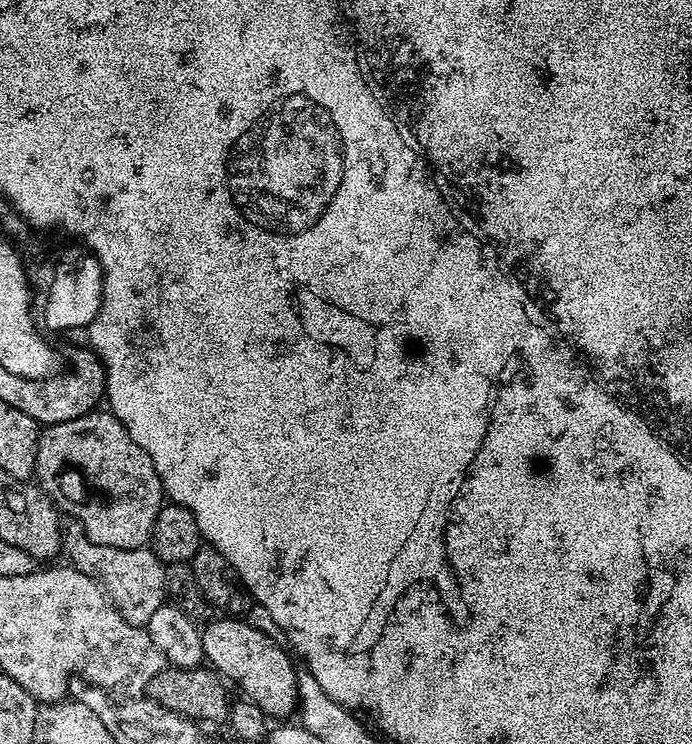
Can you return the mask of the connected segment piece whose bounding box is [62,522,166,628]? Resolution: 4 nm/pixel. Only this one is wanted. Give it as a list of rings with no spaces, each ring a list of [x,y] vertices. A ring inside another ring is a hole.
[[[75,522],[69,523],[62,532],[62,544],[68,548],[71,567],[77,572],[86,574],[95,584],[100,586],[105,596],[120,611],[122,618],[130,622],[130,626],[144,628],[154,618],[154,610],[166,603],[164,590],[165,565],[155,556],[151,547],[115,548],[90,542],[84,535],[84,526]]]

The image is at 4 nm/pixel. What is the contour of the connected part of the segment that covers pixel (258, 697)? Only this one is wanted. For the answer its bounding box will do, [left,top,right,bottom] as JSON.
[203,618,298,717]

